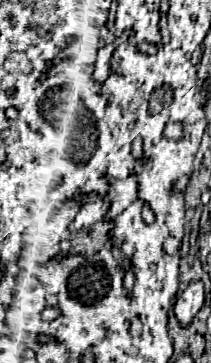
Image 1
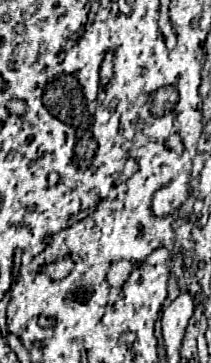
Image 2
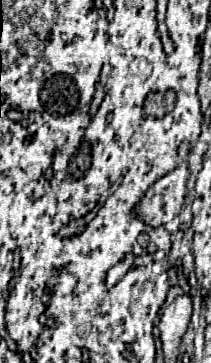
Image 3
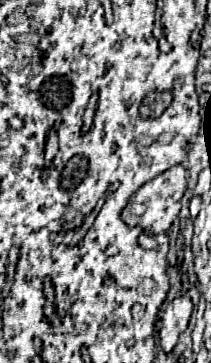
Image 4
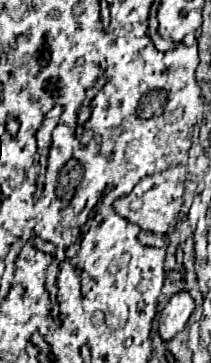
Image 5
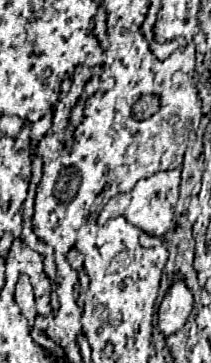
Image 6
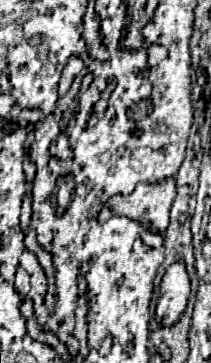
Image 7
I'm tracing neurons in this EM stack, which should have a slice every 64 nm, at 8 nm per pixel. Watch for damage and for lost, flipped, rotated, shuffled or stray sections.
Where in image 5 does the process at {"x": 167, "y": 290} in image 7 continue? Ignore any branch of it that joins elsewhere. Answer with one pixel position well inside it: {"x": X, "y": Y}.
{"x": 175, "y": 318}

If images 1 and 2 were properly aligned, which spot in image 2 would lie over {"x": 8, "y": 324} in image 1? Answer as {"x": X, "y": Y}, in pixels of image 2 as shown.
{"x": 2, "y": 322}

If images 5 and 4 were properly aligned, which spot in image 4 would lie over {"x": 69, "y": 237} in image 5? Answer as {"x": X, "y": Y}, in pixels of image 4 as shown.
{"x": 70, "y": 232}

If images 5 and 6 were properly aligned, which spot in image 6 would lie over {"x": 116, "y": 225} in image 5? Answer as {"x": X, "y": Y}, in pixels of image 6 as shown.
{"x": 116, "y": 226}

